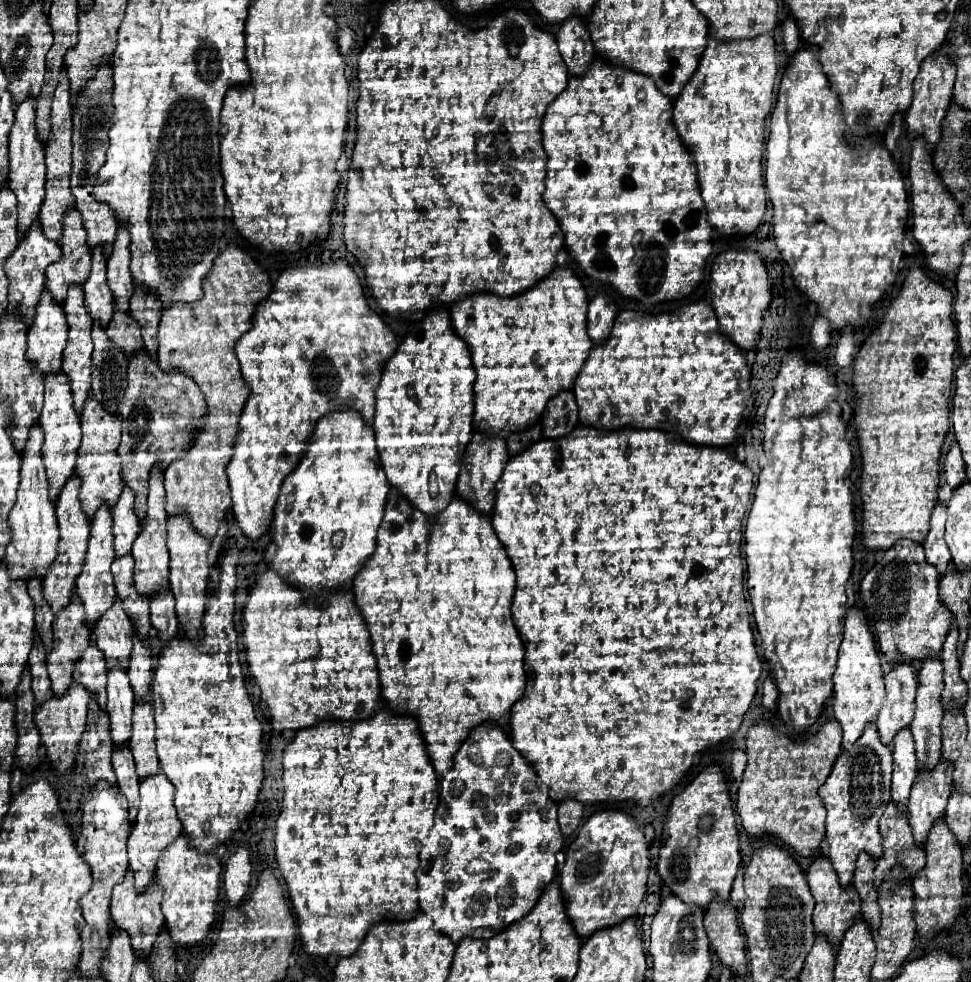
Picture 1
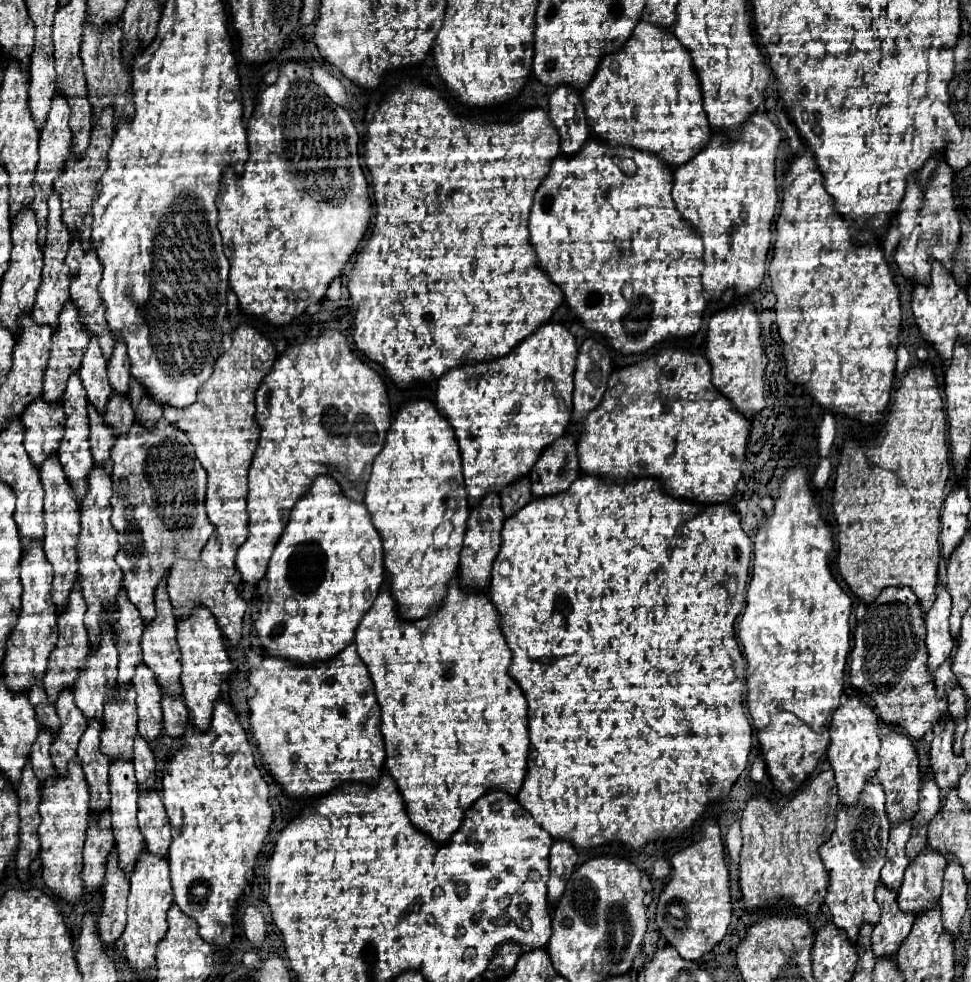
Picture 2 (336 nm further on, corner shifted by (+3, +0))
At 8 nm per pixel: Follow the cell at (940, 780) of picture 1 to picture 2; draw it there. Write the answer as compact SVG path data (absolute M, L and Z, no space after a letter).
M926 847L914 861L910 861L910 867L904 875L904 883L898 893L898 907L904 913L914 915L936 907L942 895L944 867L944 855Z

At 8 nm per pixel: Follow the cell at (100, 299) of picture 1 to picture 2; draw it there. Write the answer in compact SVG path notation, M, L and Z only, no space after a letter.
M90 339L90 345L88 345L88 351L84 355L82 369L80 369L78 375L84 383L88 403L92 407L96 407L96 411L100 411L100 415L104 415L106 413L106 403L112 395L112 389L108 387L106 359L104 359L96 339Z

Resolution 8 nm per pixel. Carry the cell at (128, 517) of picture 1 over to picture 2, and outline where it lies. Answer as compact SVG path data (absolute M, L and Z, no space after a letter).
M124 591L118 599L118 623L116 623L116 647L120 653L118 663L118 685L130 685L134 677L134 669L142 663L140 637L144 631L144 623L140 623L140 615L128 599L124 599Z

